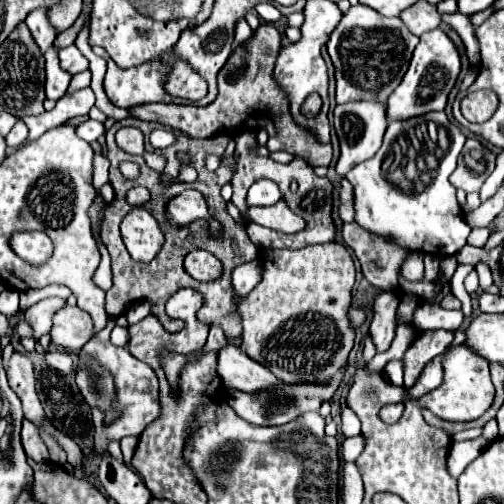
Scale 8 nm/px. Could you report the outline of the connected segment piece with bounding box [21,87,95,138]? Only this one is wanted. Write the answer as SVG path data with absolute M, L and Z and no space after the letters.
M87 87L76 91L71 96L63 96L57 101L56 106L50 111L45 111L45 114L21 118L21 120L25 120L29 124L29 128L33 132L31 136L39 138L49 128L60 126L76 116L88 115L94 105L95 94L90 87Z

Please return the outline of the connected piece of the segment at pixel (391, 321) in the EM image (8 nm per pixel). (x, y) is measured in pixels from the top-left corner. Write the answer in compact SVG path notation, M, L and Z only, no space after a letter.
M379 292L373 302L373 320L369 332L377 346L377 352L385 352L395 336L395 312L399 306L399 296L395 292Z

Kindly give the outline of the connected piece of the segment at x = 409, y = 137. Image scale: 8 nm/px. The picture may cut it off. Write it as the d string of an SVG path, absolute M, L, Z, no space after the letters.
M429 112L405 122L389 122L379 152L371 160L357 164L345 176L353 186L355 222L361 228L379 234L385 240L393 240L407 250L419 250L427 254L437 254L439 250L441 258L457 254L467 242L469 226L465 216L461 216L461 206L455 198L455 188L451 186L449 176L457 166L457 156L465 140L465 134L447 120L445 112Z

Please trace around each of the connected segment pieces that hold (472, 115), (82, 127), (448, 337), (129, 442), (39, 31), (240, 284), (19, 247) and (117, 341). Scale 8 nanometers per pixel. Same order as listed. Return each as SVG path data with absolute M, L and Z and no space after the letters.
M493 90L469 92L461 100L461 114L469 122L485 122L497 110L497 104L499 104L499 100L497 100L497 94Z
M87 120L87 122L81 122L81 124L75 128L75 132L77 132L79 138L83 138L83 140L87 140L87 142L93 142L93 140L97 140L99 136L105 134L105 128L103 128L101 122Z
M433 330L433 332L421 332L411 348L407 350L403 362L405 362L405 388L411 388L419 374L423 372L425 364L439 356L453 340L453 332L449 330Z
M125 436L125 438L121 440L121 450L123 450L125 464L129 464L129 462L131 462L133 452L135 452L135 448L137 448L137 442L139 442L139 438L135 438L135 436Z
M47 8L31 10L29 16L25 18L25 24L29 26L35 42L37 42L39 48L41 48L41 52L45 52L45 50L53 44L53 40L55 40L55 36L57 36L57 30L55 30L55 28L51 26L51 22L49 22Z
M249 262L249 264L239 264L233 270L233 290L237 292L237 300L245 298L245 294L249 294L257 282L261 280L261 264L259 262Z
M31 232L31 234L13 234L11 238L13 252L25 260L31 266L45 264L51 254L53 254L53 242L49 236L41 232Z
M115 326L113 332L111 332L111 342L113 342L115 346L125 348L127 342L129 342L129 332L127 332L127 328L119 328L119 326Z

